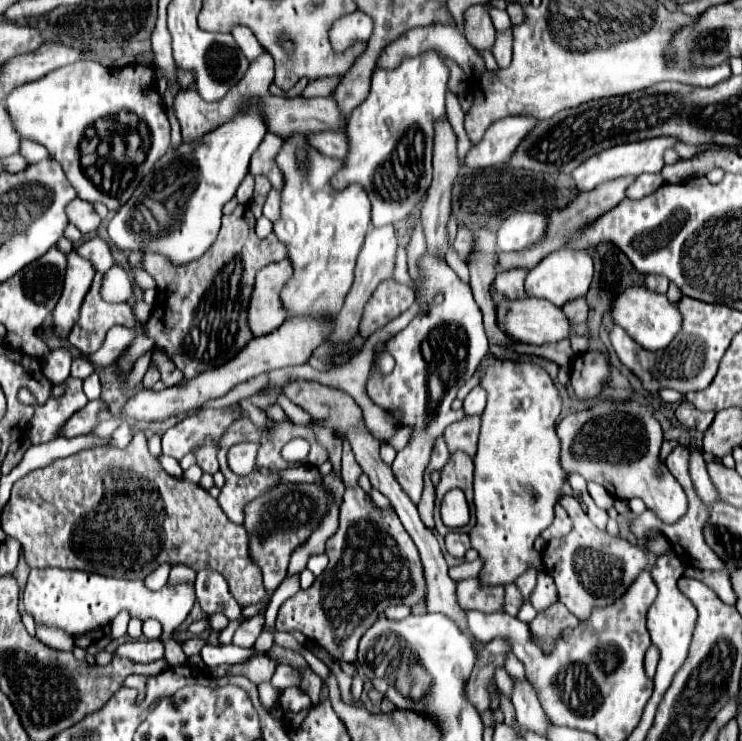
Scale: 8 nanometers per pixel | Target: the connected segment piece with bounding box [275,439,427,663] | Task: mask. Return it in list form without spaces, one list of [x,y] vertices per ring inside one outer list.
[[[343,439],[343,481],[347,485],[339,529],[327,539],[327,569],[307,591],[289,597],[277,613],[277,631],[299,631],[307,639],[325,647],[339,661],[355,661],[361,635],[377,621],[379,613],[391,603],[415,605],[425,595],[423,565],[417,547],[393,509],[375,509],[367,493],[357,485],[361,467],[357,465],[351,445]]]

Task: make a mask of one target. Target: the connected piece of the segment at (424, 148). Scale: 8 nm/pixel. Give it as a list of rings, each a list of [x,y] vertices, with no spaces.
[[[427,51],[419,57],[405,59],[397,69],[375,69],[371,79],[369,97],[351,113],[345,125],[349,139],[349,155],[343,159],[341,171],[333,175],[331,185],[341,189],[349,183],[361,185],[371,199],[371,223],[375,227],[389,225],[405,219],[417,203],[423,201],[431,185],[431,151],[433,151],[433,119],[445,115],[445,91],[449,69],[443,57],[435,51]]]

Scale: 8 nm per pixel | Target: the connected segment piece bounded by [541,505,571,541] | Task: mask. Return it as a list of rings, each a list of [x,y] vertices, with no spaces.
[[[555,505],[555,519],[553,519],[553,523],[541,533],[541,537],[543,537],[545,541],[549,541],[549,539],[553,539],[553,537],[563,537],[569,529],[571,529],[571,519],[569,519],[569,515],[565,513],[565,509],[563,509],[561,505]]]

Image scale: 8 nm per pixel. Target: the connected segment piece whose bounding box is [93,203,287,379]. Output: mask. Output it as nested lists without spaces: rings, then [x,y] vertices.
[[[247,203],[223,217],[217,241],[197,261],[173,267],[161,255],[145,253],[141,267],[157,283],[157,303],[153,305],[147,323],[139,329],[113,327],[107,333],[103,347],[93,357],[95,365],[105,369],[115,363],[139,335],[153,339],[153,351],[163,351],[177,367],[183,367],[185,379],[227,363],[253,337],[247,325],[247,307],[257,271],[273,261],[283,261],[285,257],[287,249],[273,233],[267,239],[255,235],[255,217]]]

